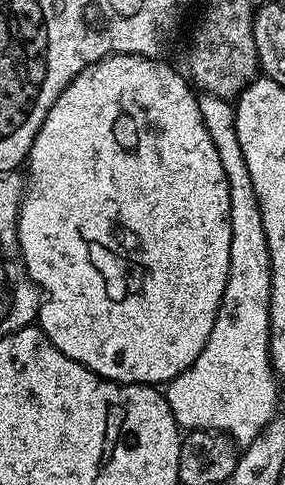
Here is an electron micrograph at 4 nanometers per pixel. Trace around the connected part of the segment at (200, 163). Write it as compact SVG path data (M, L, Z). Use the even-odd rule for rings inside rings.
M111 53L110 56L100 59L88 67L84 67L84 71L80 71L74 76L68 83L68 87L64 87L64 91L58 96L56 103L52 103L52 111L48 111L48 115L44 119L44 123L40 127L36 139L32 143L30 156L28 158L30 177L28 173L28 184L24 189L22 205L18 208L18 242L20 243L20 251L22 252L22 258L24 259L26 273L30 276L30 280L33 281L40 290L41 301L38 306L36 324L38 328L42 330L44 336L46 336L56 348L62 351L64 355L76 359L76 363L88 367L94 373L100 374L101 377L107 377L110 381L117 381L119 383L153 385L155 387L161 386L163 383L168 383L174 377L180 376L184 370L188 367L192 367L192 363L196 363L200 351L204 351L204 347L212 335L212 323L218 321L218 308L220 307L222 296L224 295L226 284L228 283L230 248L232 247L230 192L228 191L228 179L224 175L224 163L220 163L220 153L216 151L216 143L212 143L212 135L208 135L208 127L204 125L204 115L200 115L198 96L192 88L191 82L187 80L185 76L182 78L172 66L165 65L164 62L165 60L162 59L142 57L139 53Z

